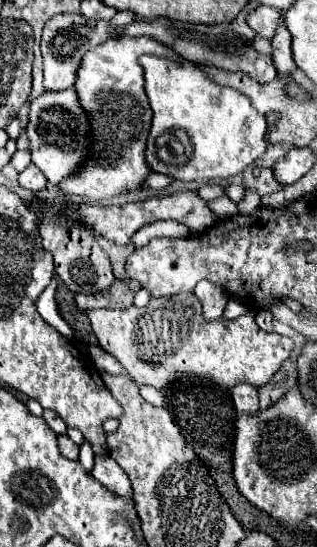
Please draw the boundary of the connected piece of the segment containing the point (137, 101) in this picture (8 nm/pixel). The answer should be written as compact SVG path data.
M148 37L110 39L84 55L76 71L74 91L90 121L92 155L68 179L58 183L64 195L80 195L88 201L92 197L118 197L148 189L146 179L152 171L144 163L144 143L152 127L152 109L146 103L144 77L136 61L144 53L182 59L172 49Z

